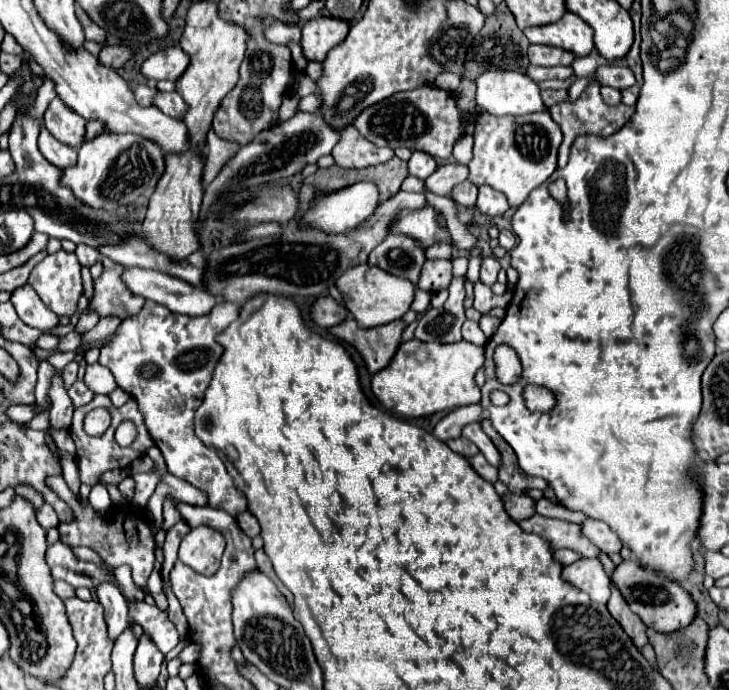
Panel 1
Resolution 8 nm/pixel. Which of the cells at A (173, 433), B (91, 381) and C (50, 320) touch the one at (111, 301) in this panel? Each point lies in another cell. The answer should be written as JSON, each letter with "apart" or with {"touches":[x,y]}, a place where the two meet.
{"A":{"touches":[135,314]},"B":"apart","C":"apart"}

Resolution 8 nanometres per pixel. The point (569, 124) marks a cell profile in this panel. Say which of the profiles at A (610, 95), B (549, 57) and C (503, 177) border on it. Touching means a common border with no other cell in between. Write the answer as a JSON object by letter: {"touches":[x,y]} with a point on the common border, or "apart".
{"A":{"touches":[604,101]},"B":"apart","C":{"touches":[561,133]}}

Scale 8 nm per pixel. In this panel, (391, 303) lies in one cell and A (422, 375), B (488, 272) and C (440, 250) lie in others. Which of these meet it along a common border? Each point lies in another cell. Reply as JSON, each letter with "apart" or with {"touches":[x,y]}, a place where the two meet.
{"A":"apart","B":"apart","C":"apart"}

